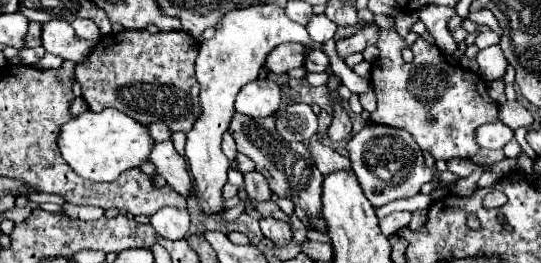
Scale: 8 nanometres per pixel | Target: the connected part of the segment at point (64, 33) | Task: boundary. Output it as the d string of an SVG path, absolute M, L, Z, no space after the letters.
M65 20L45 22L41 40L43 40L43 48L49 54L61 56L63 60L71 60L75 64L87 62L89 54L93 52L93 46L95 46L95 42L77 38L75 30Z

